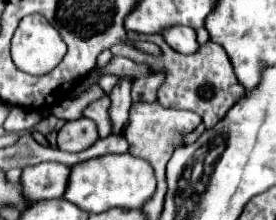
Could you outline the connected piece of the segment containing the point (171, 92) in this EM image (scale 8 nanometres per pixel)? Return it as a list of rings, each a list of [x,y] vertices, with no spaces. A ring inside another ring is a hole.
[[[128,33],[128,41],[114,45],[112,55],[122,55],[128,57],[136,63],[148,63],[154,73],[160,71],[162,67],[166,69],[166,81],[162,83],[162,87],[158,89],[158,103],[162,107],[172,107],[172,109],[188,109],[194,111],[202,117],[206,127],[214,127],[222,115],[228,111],[228,107],[232,107],[232,103],[236,103],[236,99],[240,99],[240,95],[244,95],[244,87],[236,83],[234,71],[232,71],[232,63],[224,51],[224,47],[220,47],[218,43],[204,43],[198,47],[198,51],[194,51],[192,55],[180,55],[176,51],[172,51],[162,35],[140,35],[140,33]],[[138,41],[150,41],[156,43],[162,51],[160,57],[152,57],[140,49],[134,47],[134,43]]]

